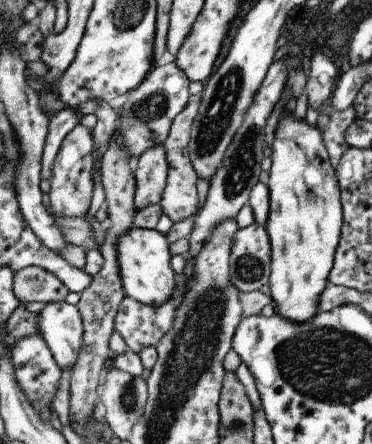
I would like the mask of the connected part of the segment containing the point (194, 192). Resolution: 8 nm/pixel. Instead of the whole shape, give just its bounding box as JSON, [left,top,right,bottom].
[160,94,202,222]

